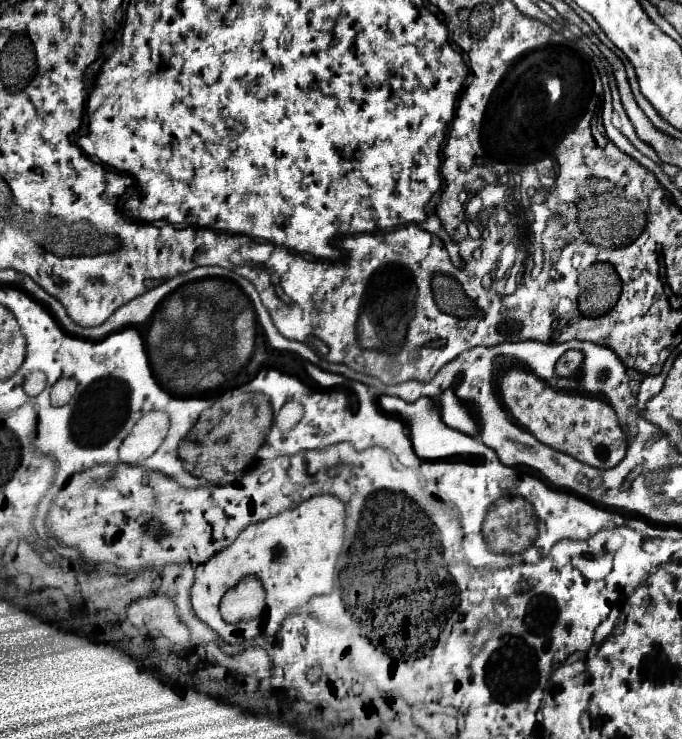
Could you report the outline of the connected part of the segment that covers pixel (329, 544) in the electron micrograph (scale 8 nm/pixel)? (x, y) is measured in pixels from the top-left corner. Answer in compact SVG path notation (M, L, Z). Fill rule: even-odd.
M316 495L316 497L300 503L294 509L288 509L280 515L270 517L268 521L246 527L240 533L240 537L228 549L224 549L222 553L218 553L216 557L212 557L210 561L202 563L196 569L196 581L194 581L194 587L192 587L192 607L194 607L196 617L200 621L204 621L210 629L214 629L226 643L228 643L228 629L240 631L244 635L244 639L272 637L280 629L286 615L292 613L292 609L304 605L314 595L326 595L326 593L332 591L332 587L334 587L334 565L336 565L338 553L340 553L342 541L344 541L344 515L346 515L344 505L334 495ZM248 575L260 579L260 583L266 591L264 611L250 621L240 621L240 623L230 625L220 617L220 601L222 601L226 591L234 589Z

